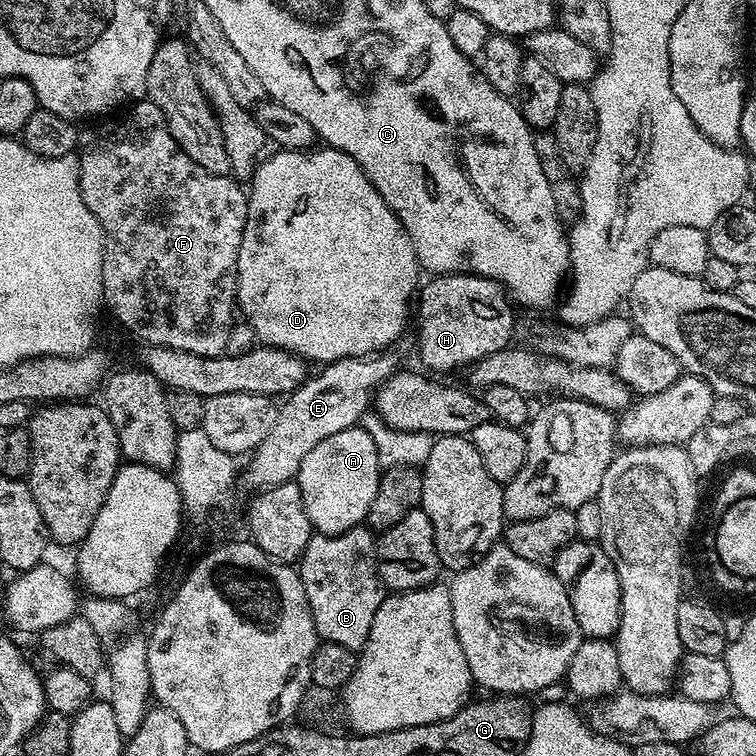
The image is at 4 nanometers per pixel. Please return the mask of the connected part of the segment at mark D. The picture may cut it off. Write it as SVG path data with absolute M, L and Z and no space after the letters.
M327 146L321 147L321 152L317 150L305 150L303 152L286 152L283 150L273 151L273 156L269 155L267 158L261 159L260 163L256 165L255 172L250 177L252 189L247 189L246 195L248 198L248 217L246 218L246 226L242 230L242 246L238 250L238 270L236 271L236 308L242 315L243 323L248 324L252 328L253 337L261 345L270 348L281 348L287 352L292 352L296 356L301 356L306 362L313 362L312 360L320 360L321 365L332 364L335 360L342 358L354 358L355 356L370 356L378 352L382 352L393 347L392 343L399 338L404 332L404 327L408 324L408 303L413 303L414 297L418 292L418 285L421 283L422 269L416 260L416 251L410 242L410 238L406 234L406 230L402 226L402 222L398 222L398 218L394 214L394 210L390 210L390 206L382 198L382 194L378 194L378 190L374 190L374 186L366 178L366 174L360 169L360 164L354 162L354 158L350 158L350 154L346 154L337 148L329 148Z

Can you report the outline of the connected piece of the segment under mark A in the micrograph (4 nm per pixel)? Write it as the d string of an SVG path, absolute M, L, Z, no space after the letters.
M362 426L347 428L318 442L302 458L296 483L303 508L313 529L323 536L337 536L361 525L374 500L381 478L382 465L377 458L374 440Z

